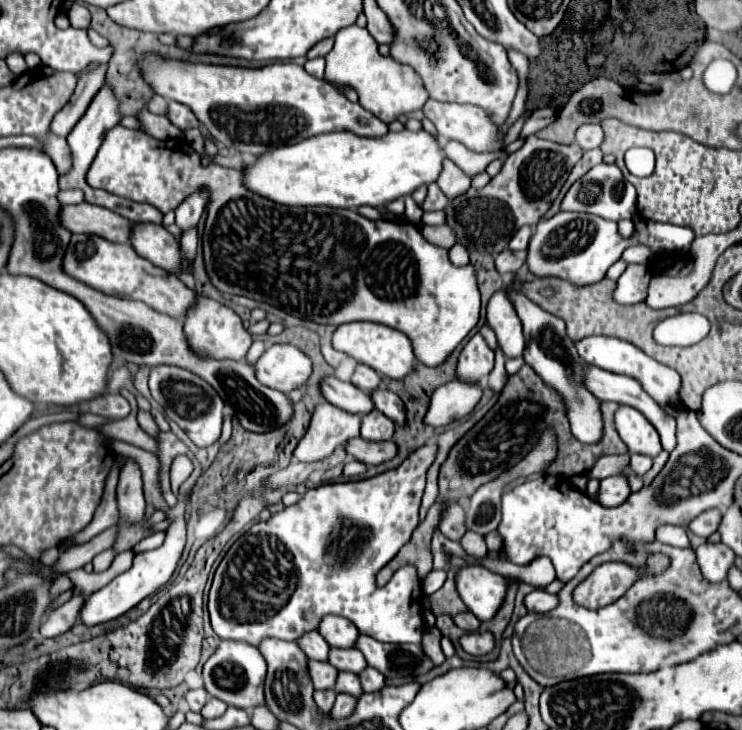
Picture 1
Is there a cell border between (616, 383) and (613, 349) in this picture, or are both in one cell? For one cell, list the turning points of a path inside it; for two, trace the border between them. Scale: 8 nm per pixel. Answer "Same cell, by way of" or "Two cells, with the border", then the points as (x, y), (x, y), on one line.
Two cells, with the border (588, 366), (598, 366), (598, 368), (608, 372), (615, 372), (616, 374), (635, 378), (640, 383), (640, 386), (656, 402), (661, 403), (664, 410)

